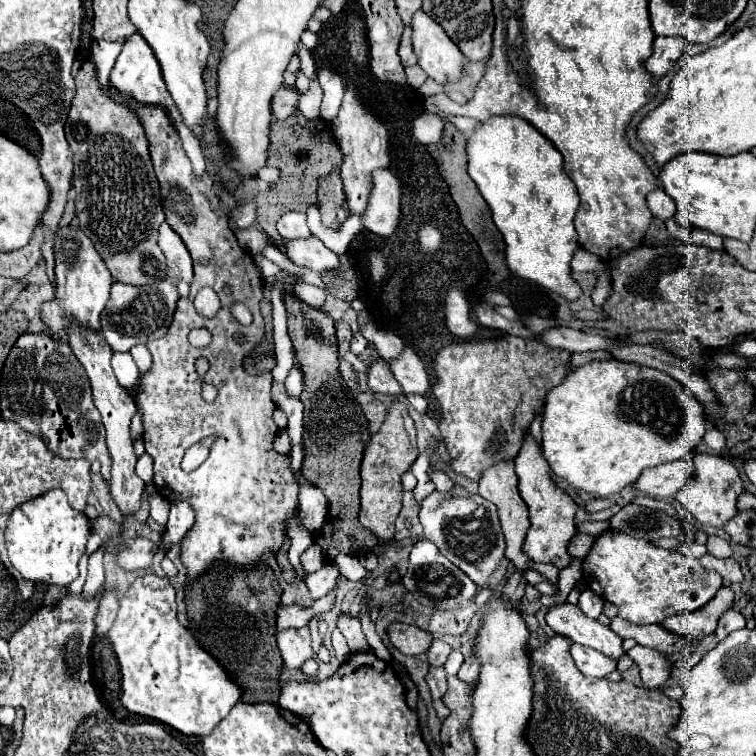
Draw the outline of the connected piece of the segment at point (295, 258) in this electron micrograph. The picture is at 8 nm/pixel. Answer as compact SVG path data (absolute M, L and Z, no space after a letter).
M315 235L307 239L297 239L297 241L285 241L285 255L293 263L303 265L317 273L323 273L323 271L335 273L339 269L337 255L331 249L327 249L321 243L321 239L317 239Z

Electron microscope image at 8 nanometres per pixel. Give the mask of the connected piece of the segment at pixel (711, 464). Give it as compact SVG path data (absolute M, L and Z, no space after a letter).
M695 453L693 455L693 467L695 477L689 481L687 487L683 487L675 499L701 523L715 529L723 529L735 515L737 515L737 499L741 493L745 493L743 481L739 477L739 471L723 457L707 455L707 453Z

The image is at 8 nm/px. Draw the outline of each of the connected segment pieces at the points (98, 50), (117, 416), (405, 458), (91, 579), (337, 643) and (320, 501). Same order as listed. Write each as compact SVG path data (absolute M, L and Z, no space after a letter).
M119 39L119 41L95 41L93 47L91 47L91 55L93 55L93 61L97 65L97 73L99 73L99 83L105 85L105 89L109 89L109 73L111 73L113 65L115 65L117 55L123 49L123 43L125 43L125 39Z
M73 325L69 345L71 345L75 357L79 359L79 363L85 367L85 371L89 375L89 381L91 381L91 387L93 387L93 401L95 401L95 407L99 409L99 413L103 417L103 425L107 429L107 447L109 447L111 459L113 459L113 471L111 471L111 481L109 481L111 495L113 495L113 499L115 499L115 503L117 503L117 507L121 509L123 515L135 513L139 509L139 505L141 505L141 495L145 491L145 483L135 473L137 455L133 451L131 429L129 429L131 427L131 417L135 415L137 405L125 393L125 389L121 389L119 381L115 379L115 373L113 373L111 363L109 363L111 349L109 349L107 341L99 333Z
M397 401L385 417L377 435L371 435L361 463L361 513L359 523L379 537L379 545L385 545L395 535L395 519L401 511L401 475L407 473L419 457L417 431L413 419L407 413L405 403Z
M99 547L91 557L89 557L89 573L87 573L87 581L83 585L83 597L97 597L101 595L103 589L103 547Z
M339 629L333 631L333 649L335 649L335 657L337 657L339 663L345 661L345 659L349 659L349 647L347 647L347 641L341 635Z
M301 483L299 491L299 519L309 531L317 531L325 519L327 519L327 499L325 495L317 489L311 487L309 483Z

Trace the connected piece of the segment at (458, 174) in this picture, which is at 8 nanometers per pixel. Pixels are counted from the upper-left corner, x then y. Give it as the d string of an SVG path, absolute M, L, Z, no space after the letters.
M451 123L445 125L445 131L443 131L443 139L437 143L437 145L429 145L427 147L429 153L435 157L437 165L439 165L439 173L441 177L447 181L449 185L449 193L453 197L453 201L457 203L459 207L459 215L461 215L461 223L467 227L467 229L481 229L481 227L495 227L491 217L489 217L489 207L485 203L485 199L481 197L481 193L477 191L477 185L473 183L473 179L467 175L467 153L465 153L465 137L463 133L453 127Z

